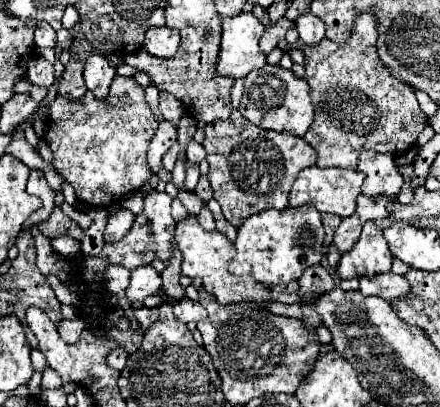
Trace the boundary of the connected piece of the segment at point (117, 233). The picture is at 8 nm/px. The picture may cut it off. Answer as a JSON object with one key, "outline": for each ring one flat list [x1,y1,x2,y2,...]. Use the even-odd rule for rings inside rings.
{"outline":[[119,210,117,214,109,216,109,224,104,231,104,239,106,243,112,243,121,240,133,226,135,216,129,210]]}

